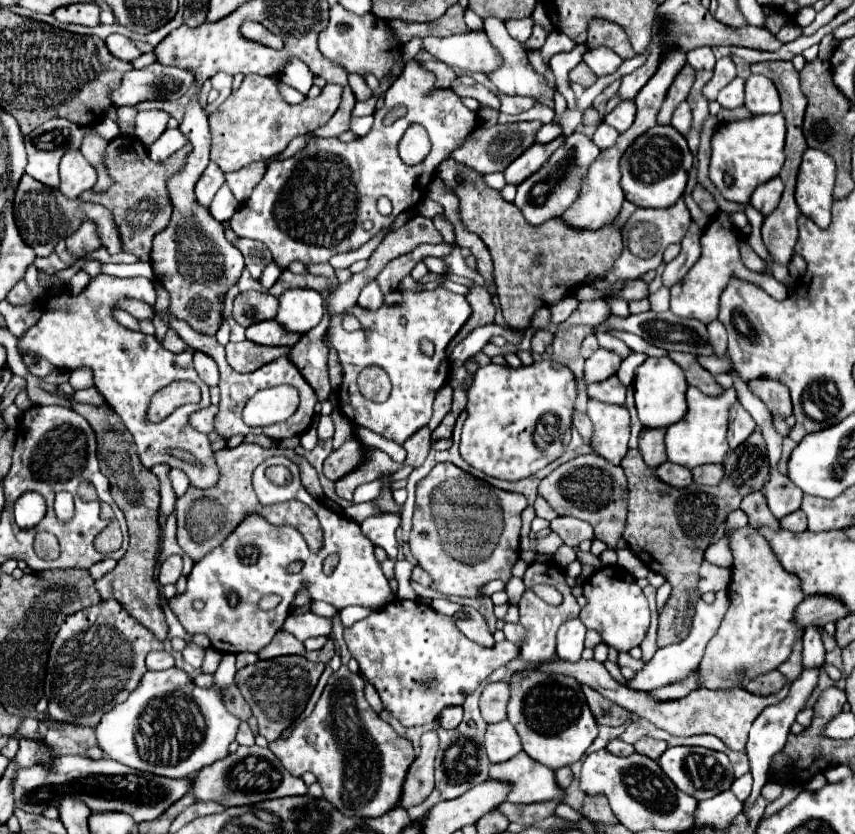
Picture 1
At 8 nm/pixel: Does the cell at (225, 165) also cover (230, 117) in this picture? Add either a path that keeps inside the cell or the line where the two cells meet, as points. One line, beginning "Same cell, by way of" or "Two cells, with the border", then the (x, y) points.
Same cell, by way of (229, 142)

